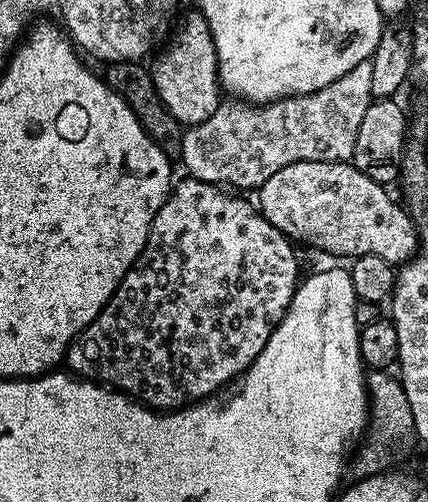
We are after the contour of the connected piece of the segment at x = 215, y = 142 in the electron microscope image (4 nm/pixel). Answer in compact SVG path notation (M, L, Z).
M370 60L349 68L333 84L312 94L296 94L293 98L279 98L276 102L252 104L246 100L223 100L204 123L184 129L178 157L183 158L186 173L202 182L214 182L240 191L258 191L259 187L281 168L298 162L350 162L353 144L357 144L357 131L365 117L365 108L373 101L371 87L373 64Z

